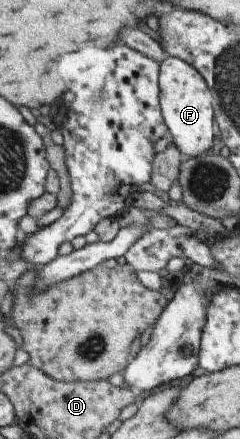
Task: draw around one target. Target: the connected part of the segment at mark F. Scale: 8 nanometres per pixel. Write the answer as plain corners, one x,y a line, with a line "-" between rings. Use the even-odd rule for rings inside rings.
168,57
159,64
159,104
168,127
168,135
178,146
183,160
200,156
212,149
214,109
210,88
200,72
190,63

